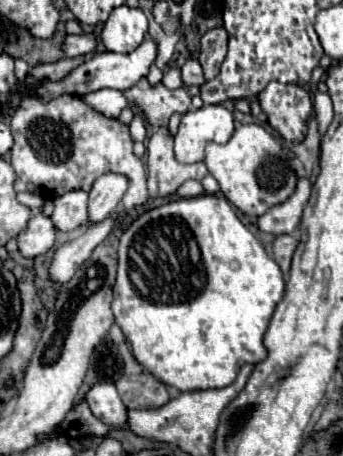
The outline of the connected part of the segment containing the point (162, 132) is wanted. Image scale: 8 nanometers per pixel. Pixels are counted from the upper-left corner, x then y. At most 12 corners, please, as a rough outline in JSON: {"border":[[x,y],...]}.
{"border":[[159,128],[147,146],[151,196],[171,196],[203,180],[203,162],[181,164],[173,138]]}

